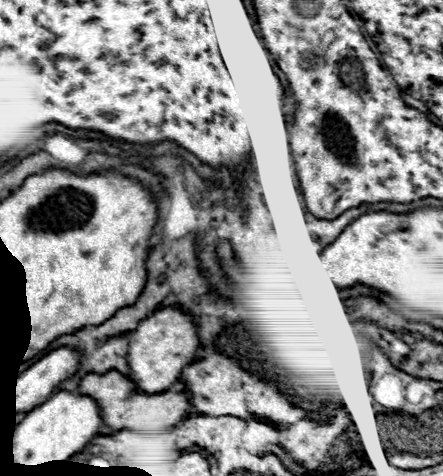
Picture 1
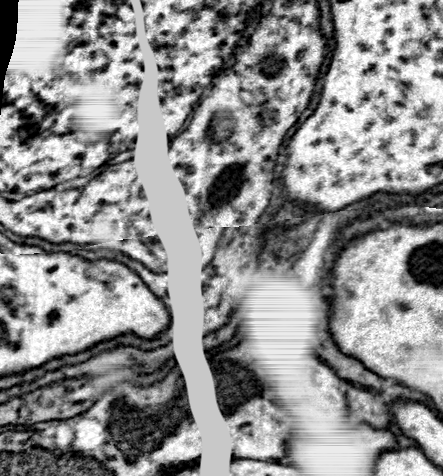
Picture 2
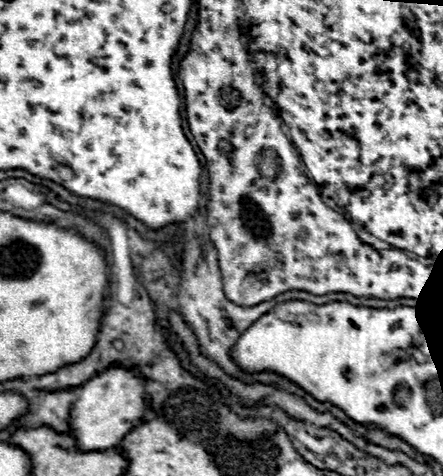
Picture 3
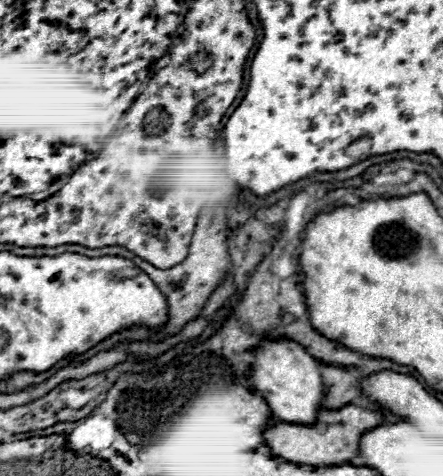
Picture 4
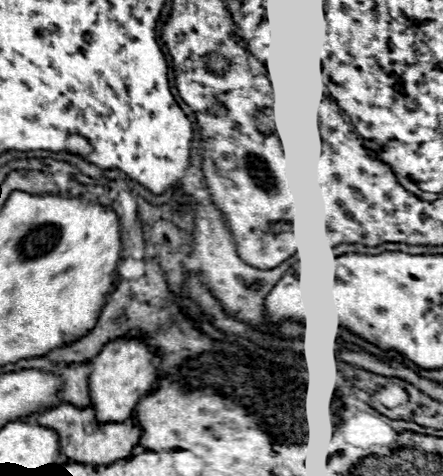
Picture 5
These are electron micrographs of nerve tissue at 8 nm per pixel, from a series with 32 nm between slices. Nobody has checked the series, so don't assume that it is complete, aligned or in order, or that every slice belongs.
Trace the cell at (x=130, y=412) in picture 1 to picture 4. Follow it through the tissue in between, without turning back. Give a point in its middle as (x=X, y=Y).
(x=333, y=438)

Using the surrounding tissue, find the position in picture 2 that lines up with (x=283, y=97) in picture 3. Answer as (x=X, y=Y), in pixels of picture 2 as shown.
(x=215, y=58)

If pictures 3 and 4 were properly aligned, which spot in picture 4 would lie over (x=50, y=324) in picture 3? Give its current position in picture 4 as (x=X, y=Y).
(x=357, y=303)

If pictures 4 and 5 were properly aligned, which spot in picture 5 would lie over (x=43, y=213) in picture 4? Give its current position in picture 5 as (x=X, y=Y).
(x=424, y=212)

